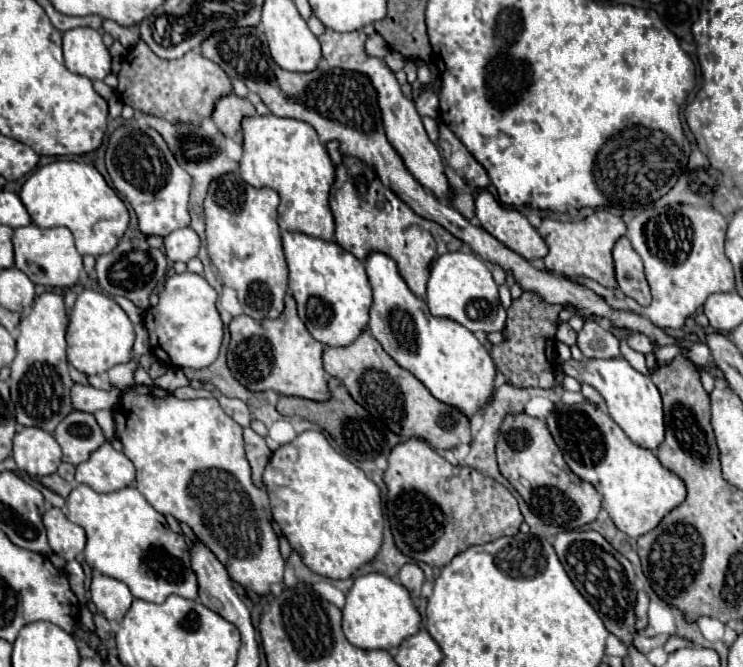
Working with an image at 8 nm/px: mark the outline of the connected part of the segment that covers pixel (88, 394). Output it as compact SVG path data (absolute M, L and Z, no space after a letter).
M74 385L72 387L72 407L78 411L86 411L86 413L96 413L100 409L114 409L120 397L120 389L112 387L112 391L102 391L102 389L94 389L90 385Z

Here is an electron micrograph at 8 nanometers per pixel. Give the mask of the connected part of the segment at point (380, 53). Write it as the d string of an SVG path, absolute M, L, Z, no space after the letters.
M374 33L374 35L370 35L370 37L366 39L366 53L368 53L370 57L384 59L384 55L386 55L388 51L390 51L390 49L388 49L386 41L384 41L378 33Z

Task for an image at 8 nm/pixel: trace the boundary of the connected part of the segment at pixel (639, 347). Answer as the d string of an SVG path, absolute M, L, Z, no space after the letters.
M632 333L628 339L626 339L628 347L632 347L634 351L642 353L642 355L648 355L648 353L654 353L654 345L650 343L650 339L642 333Z

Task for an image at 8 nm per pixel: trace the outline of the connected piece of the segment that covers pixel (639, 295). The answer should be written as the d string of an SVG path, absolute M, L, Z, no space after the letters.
M620 237L614 245L614 267L616 267L616 281L620 291L626 297L632 297L640 305L650 305L650 289L644 277L644 267L640 255L632 249L626 237Z

